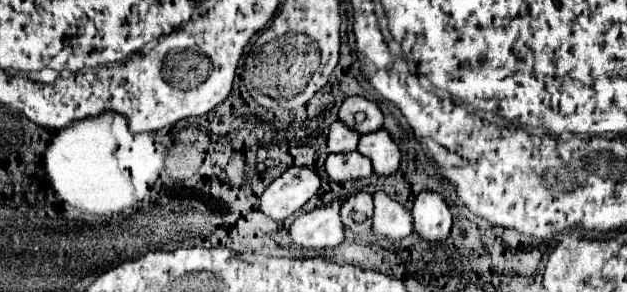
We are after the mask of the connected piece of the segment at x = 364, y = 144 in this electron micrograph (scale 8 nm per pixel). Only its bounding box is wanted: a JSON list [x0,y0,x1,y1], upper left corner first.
[358,128,402,174]

